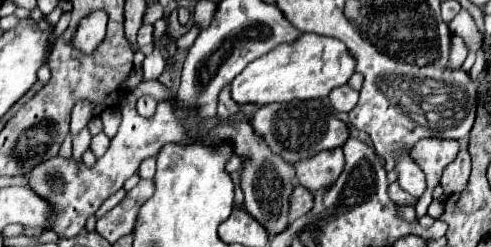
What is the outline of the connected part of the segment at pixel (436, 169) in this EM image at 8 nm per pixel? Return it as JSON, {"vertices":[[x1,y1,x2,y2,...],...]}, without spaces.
{"vertices":[[428,137,414,145,412,157,414,157,414,161,418,161,418,165,422,167,424,175,426,175,426,191,418,199,418,205,415,207,418,218,427,213,428,205,432,203,432,191,440,183,442,169,450,161,454,161,458,147,460,147,460,141,438,139,438,137]]}

